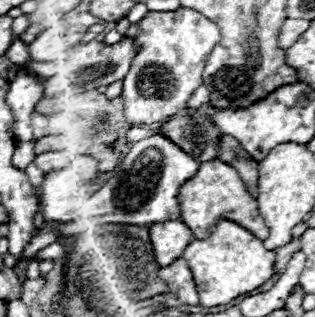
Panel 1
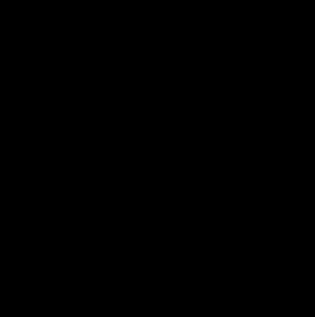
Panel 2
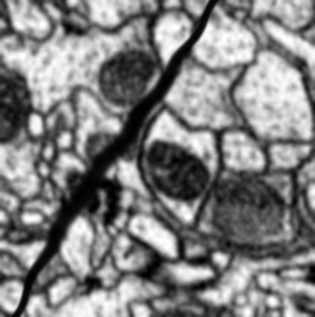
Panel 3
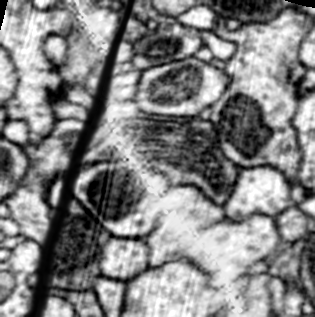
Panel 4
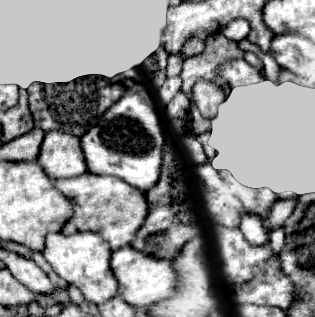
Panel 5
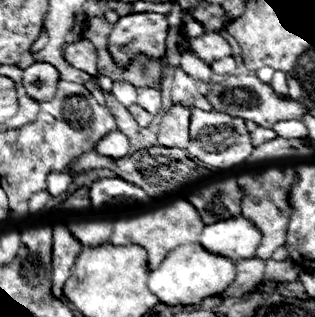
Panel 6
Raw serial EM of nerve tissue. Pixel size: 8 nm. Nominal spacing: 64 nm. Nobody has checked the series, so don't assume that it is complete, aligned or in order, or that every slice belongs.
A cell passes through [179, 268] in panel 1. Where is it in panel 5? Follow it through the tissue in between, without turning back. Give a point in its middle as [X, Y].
[26, 148]

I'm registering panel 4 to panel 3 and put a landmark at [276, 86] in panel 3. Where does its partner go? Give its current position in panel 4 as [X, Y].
[180, 301]

